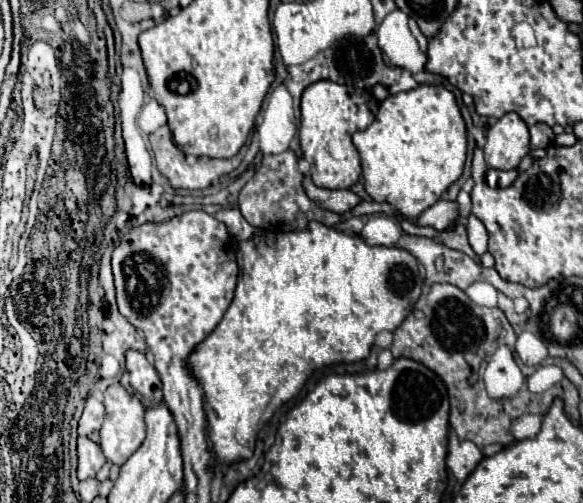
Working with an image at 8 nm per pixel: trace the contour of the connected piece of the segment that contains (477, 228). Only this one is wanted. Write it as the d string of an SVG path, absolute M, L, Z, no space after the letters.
M470 216L468 222L466 222L466 230L468 230L470 246L474 248L474 252L478 256L482 256L488 250L488 232L486 232L486 226L476 216Z

